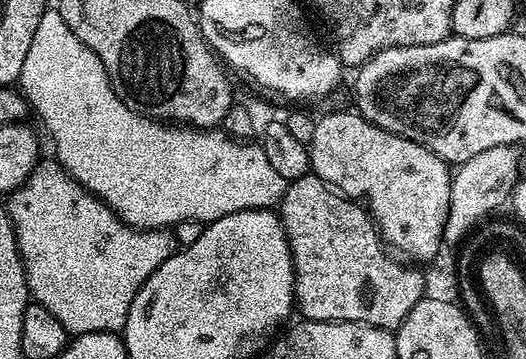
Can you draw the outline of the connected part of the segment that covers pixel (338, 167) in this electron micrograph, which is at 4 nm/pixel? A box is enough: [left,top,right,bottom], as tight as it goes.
[308,111,453,263]

